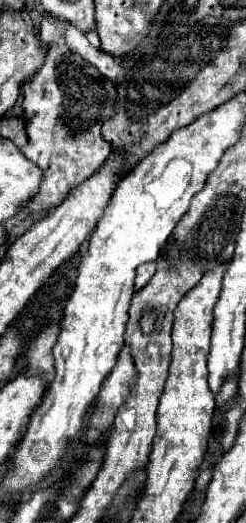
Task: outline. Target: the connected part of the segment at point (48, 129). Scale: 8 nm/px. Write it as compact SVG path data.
M43 16L39 36L49 44L43 66L23 86L23 120L29 142L21 148L25 158L43 170L39 192L23 206L23 212L35 216L59 206L71 188L87 180L111 154L111 144L101 136L101 122L113 114L115 86L107 82L95 66L83 62L65 42L67 22L55 16Z

